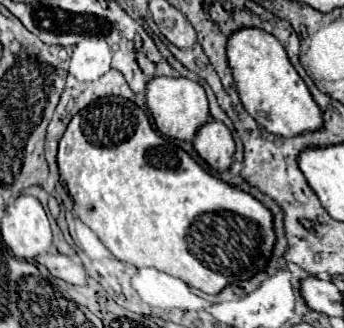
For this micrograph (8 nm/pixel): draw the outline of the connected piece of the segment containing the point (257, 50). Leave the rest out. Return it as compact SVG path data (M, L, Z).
M256 27L236 31L228 43L228 63L242 105L268 133L296 137L308 131L318 131L324 125L320 107L316 105L304 79L288 61L286 49L274 35Z

